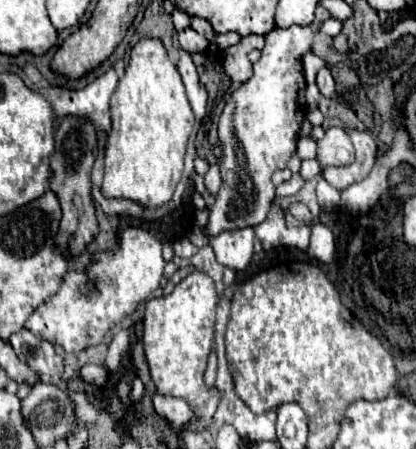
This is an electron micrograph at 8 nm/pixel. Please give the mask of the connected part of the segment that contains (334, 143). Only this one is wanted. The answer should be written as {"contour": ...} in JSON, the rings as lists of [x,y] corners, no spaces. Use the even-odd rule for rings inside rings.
{"contour":[[[328,128],[324,138],[318,140],[316,160],[326,166],[348,166],[354,160],[354,146],[344,128]]]}

